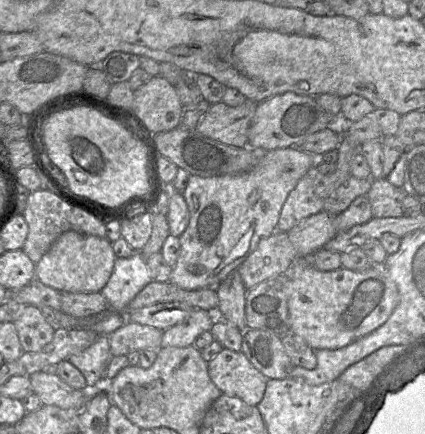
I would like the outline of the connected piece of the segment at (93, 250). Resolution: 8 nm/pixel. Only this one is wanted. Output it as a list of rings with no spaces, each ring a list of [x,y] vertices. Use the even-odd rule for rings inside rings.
[[[69,230],[60,234],[35,264],[35,278],[59,292],[100,292],[114,267],[116,256],[106,237]]]

